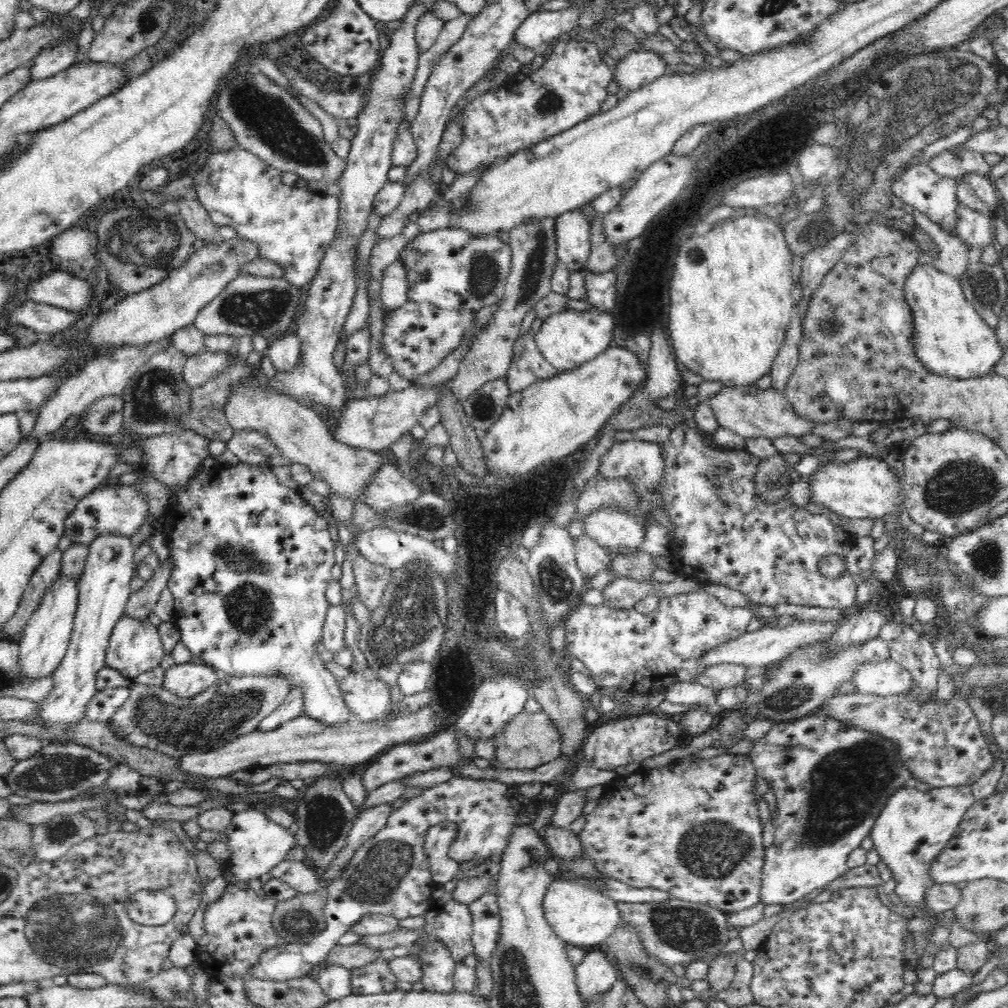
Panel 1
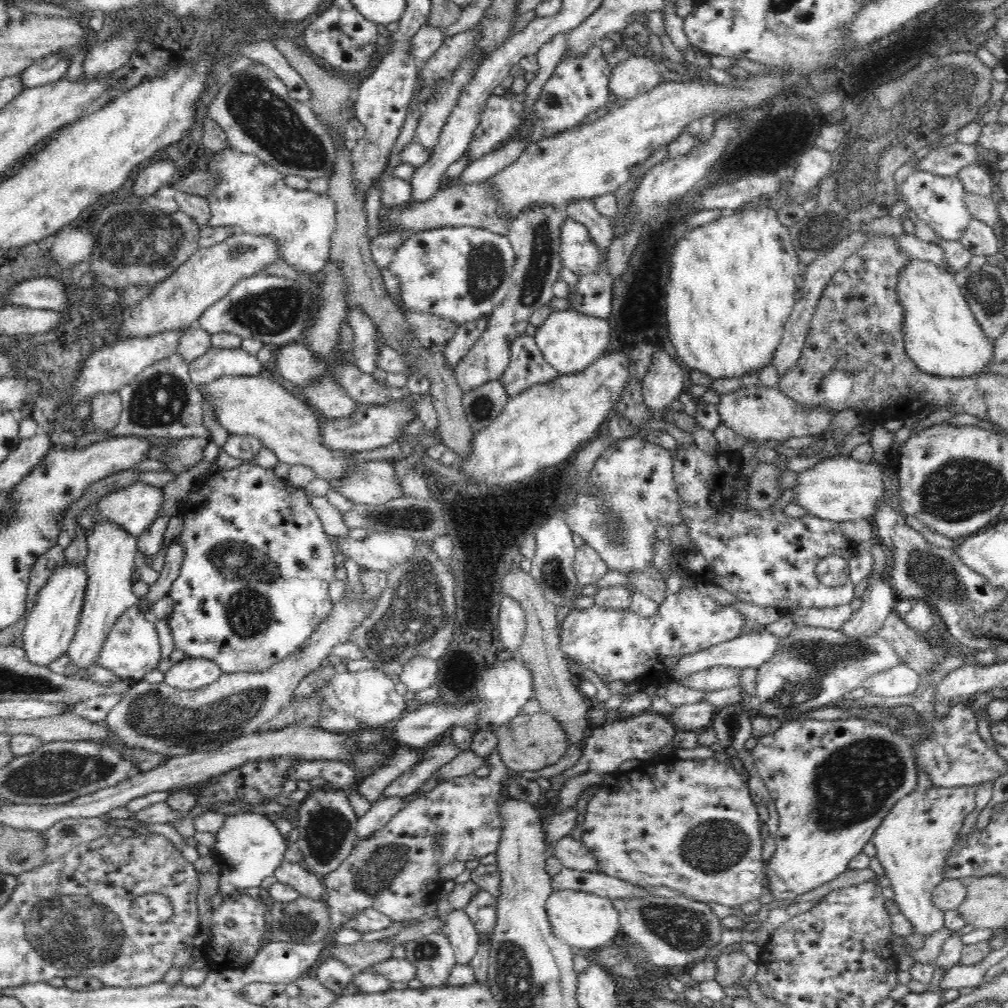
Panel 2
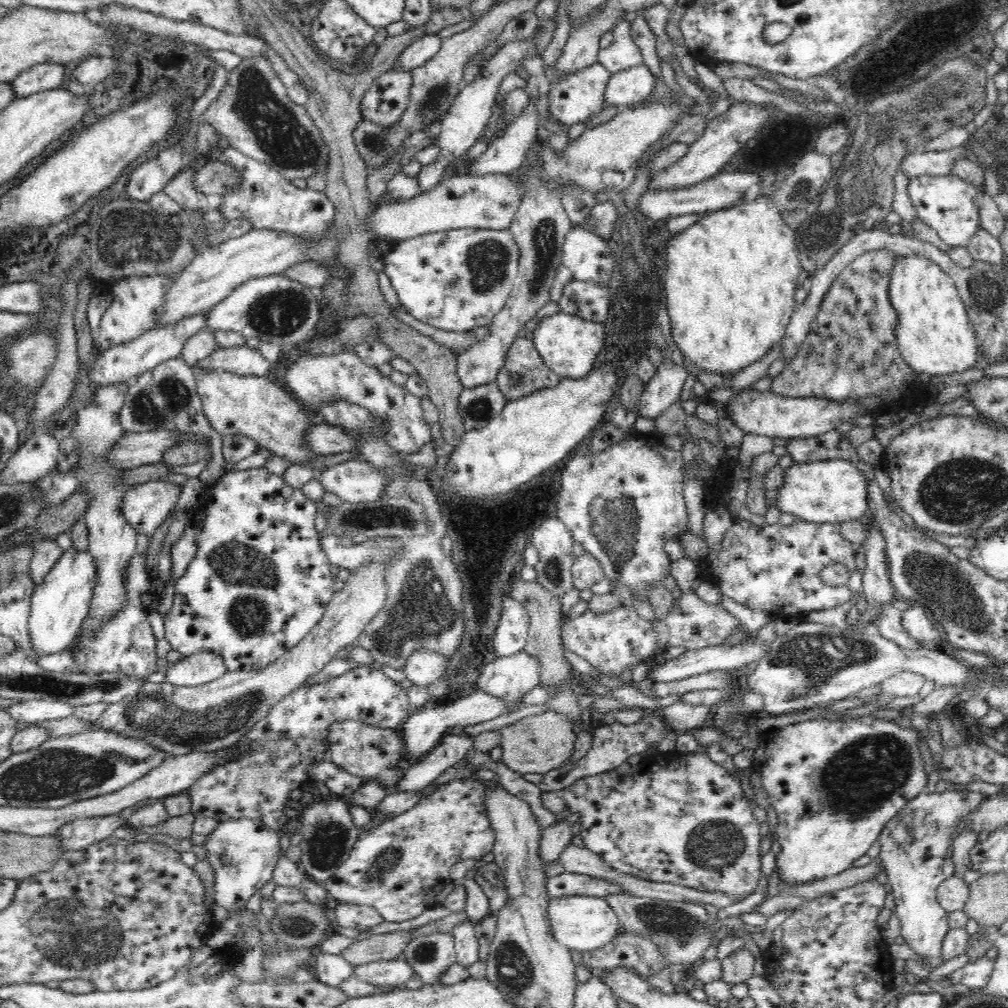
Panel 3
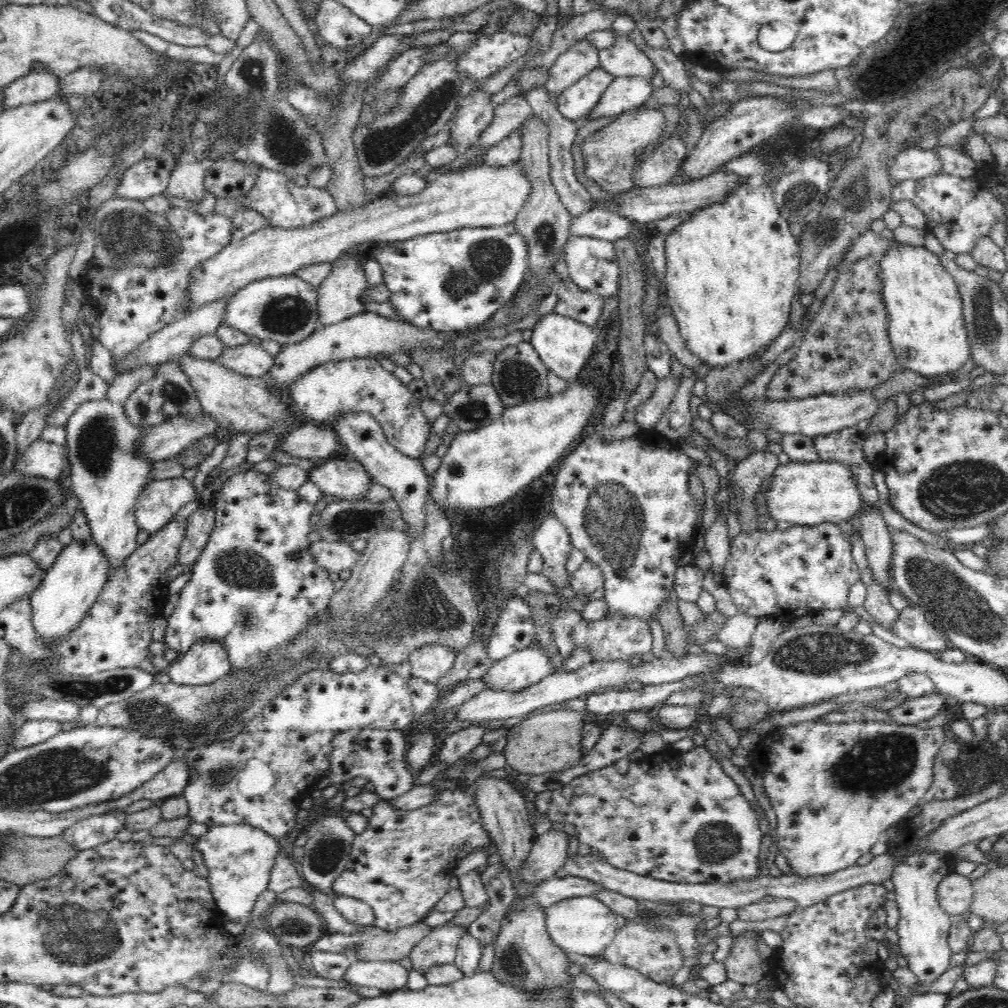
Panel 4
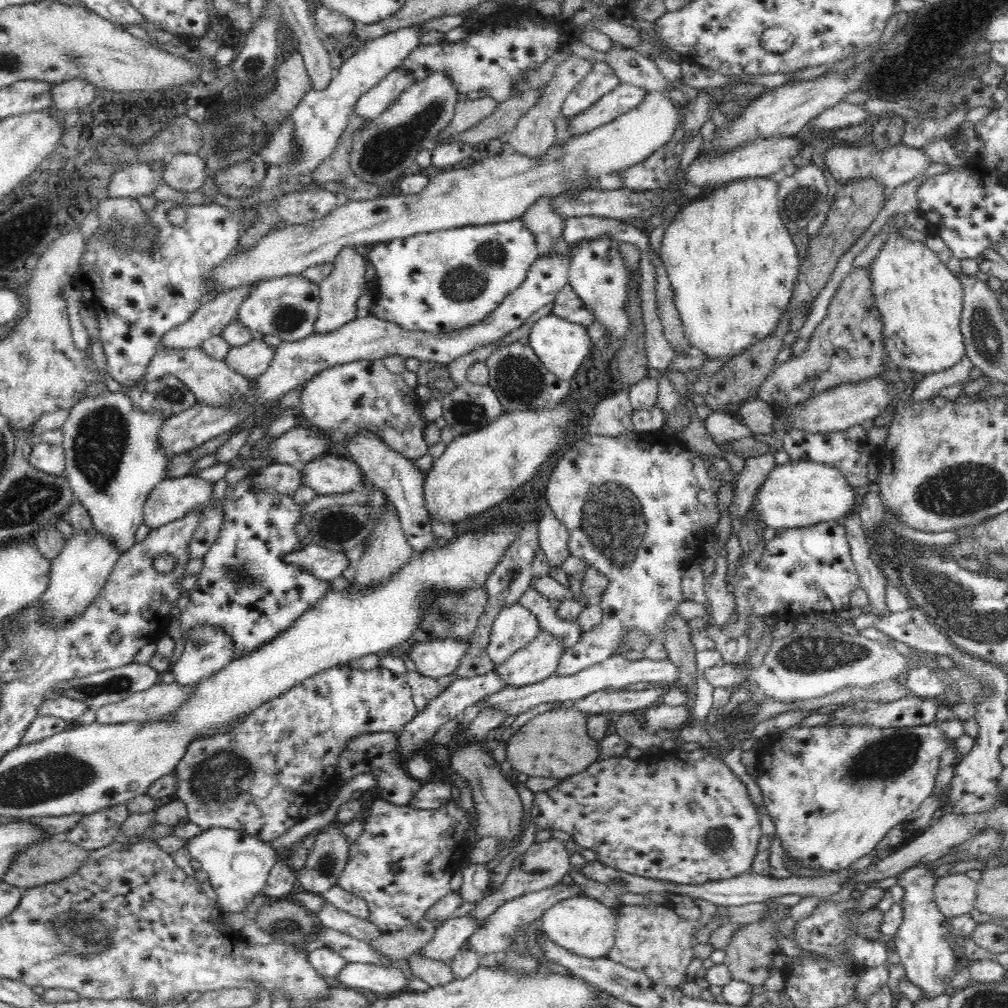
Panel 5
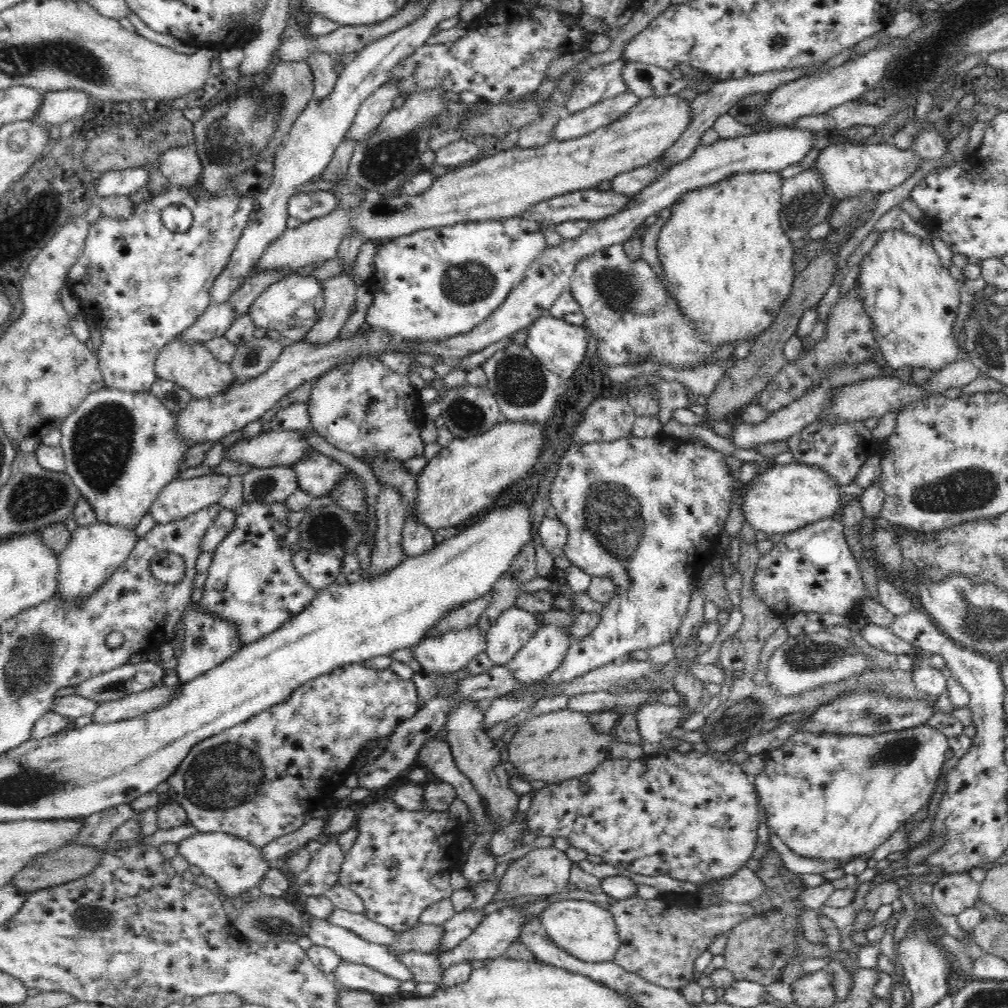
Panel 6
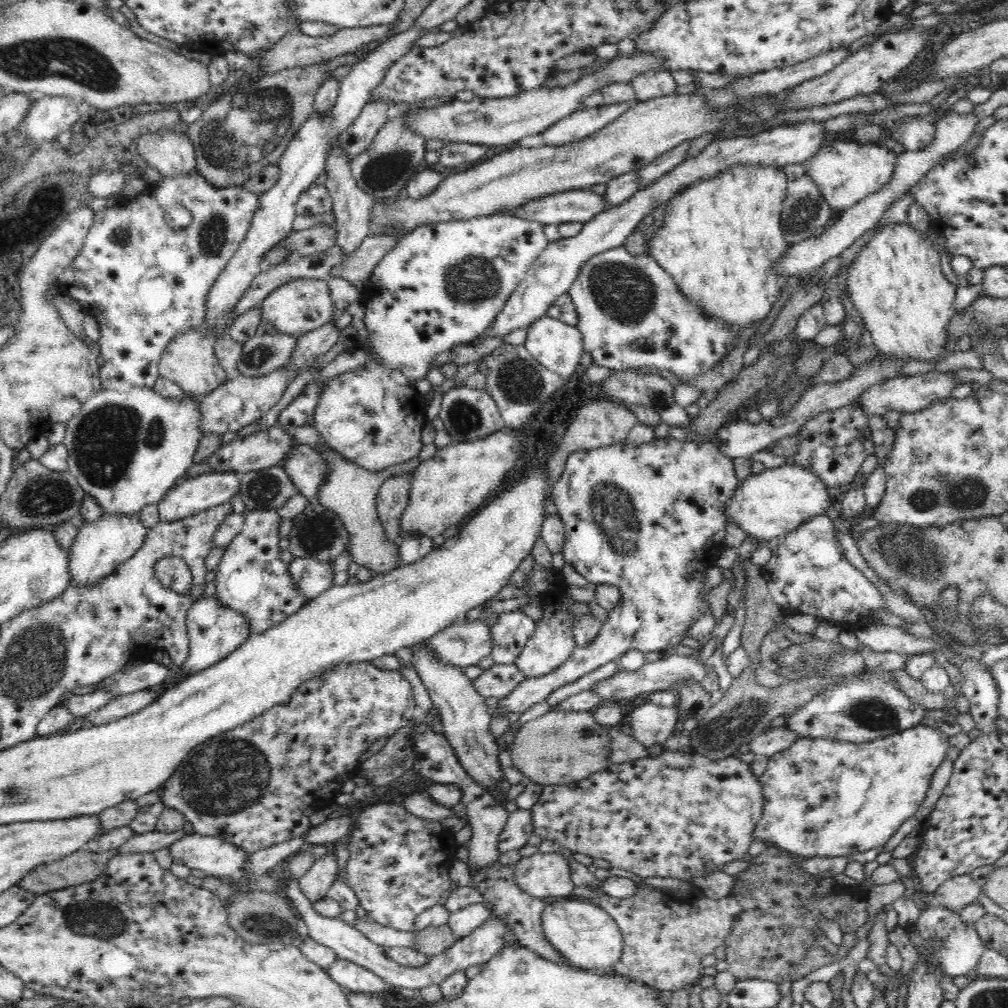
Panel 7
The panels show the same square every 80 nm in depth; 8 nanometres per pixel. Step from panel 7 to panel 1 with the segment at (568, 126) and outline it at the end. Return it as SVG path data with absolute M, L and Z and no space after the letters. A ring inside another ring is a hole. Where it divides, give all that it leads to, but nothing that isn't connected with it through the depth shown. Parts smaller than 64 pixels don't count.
M650 50L630 51L616 62L613 71L621 90L638 90L667 72L667 64L661 54Z

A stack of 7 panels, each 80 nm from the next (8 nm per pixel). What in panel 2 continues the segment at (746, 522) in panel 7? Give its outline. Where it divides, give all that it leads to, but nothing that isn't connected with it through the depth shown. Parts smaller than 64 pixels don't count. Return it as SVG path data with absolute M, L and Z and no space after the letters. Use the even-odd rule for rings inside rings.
M838 456L825 458L817 462L811 468L800 472L796 476L796 486L794 486L794 499L792 503L806 509L808 515L834 522L846 522L846 520L872 519L873 514L886 504L885 491L882 481L882 471L880 471L875 460L872 462L860 462L852 457Z

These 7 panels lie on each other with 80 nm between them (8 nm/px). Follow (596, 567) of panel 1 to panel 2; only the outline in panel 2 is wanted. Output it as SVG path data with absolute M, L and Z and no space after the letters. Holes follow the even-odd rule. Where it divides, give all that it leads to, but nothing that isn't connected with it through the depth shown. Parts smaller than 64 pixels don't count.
M584 543L576 548L573 571L577 577L577 584L583 588L598 582L608 572L608 567L603 558L591 546Z

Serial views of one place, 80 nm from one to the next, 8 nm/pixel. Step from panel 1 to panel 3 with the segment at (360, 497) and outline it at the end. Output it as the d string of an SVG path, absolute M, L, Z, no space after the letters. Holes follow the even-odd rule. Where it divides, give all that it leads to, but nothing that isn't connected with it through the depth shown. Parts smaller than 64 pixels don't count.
M196 368L193 371L197 390L204 413L212 426L214 431L220 435L243 435L257 442L258 446L270 450L278 456L292 460L293 462L304 462L306 460L314 460L322 454L312 452L305 444L304 436L308 434L308 430L314 426L312 422L309 423L306 414L306 408L302 406L300 401L296 400L294 396L285 387L278 388L276 384L268 380L267 377L260 376L238 376L231 374L231 372L220 370L207 370L207 368Z

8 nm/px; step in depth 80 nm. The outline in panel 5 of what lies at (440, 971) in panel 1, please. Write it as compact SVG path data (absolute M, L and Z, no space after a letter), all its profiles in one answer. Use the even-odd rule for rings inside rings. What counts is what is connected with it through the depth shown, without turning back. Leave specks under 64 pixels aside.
M469 914L444 921L437 927L434 938L418 952L418 955L449 963L476 930L476 922Z

